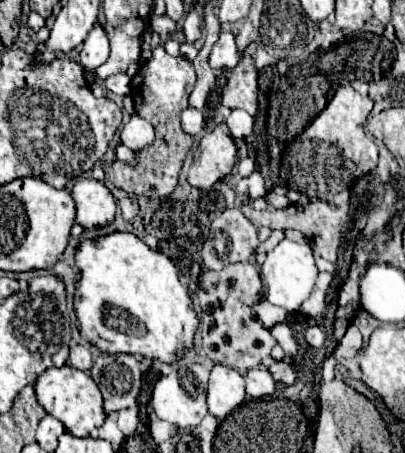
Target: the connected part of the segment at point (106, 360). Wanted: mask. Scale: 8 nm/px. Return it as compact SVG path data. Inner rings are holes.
M101 353L91 367L91 377L103 393L105 413L135 405L141 385L141 361L133 355Z

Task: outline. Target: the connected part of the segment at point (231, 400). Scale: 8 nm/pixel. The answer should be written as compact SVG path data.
M213 365L209 385L207 385L207 407L209 413L215 415L219 421L227 417L237 405L245 399L245 381L243 377L227 367L227 365Z

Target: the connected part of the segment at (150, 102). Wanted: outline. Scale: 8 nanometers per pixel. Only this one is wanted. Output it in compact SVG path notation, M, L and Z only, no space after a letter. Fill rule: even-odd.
M163 47L153 49L153 57L131 79L131 97L137 115L155 125L157 139L151 145L151 149L143 149L143 153L137 153L139 155L137 167L129 167L123 161L115 161L109 167L109 179L117 189L145 197L167 197L177 187L181 165L193 145L193 137L189 137L181 129L179 117L181 111L187 107L187 97L195 83L196 74L191 61L187 61L185 57L171 57Z

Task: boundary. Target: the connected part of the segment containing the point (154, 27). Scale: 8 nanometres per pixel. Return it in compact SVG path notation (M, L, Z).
M167 15L153 17L153 19L151 19L151 31L159 33L161 37L171 37L171 35L175 33L175 21L169 19Z

